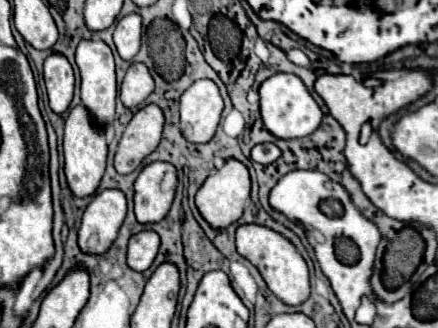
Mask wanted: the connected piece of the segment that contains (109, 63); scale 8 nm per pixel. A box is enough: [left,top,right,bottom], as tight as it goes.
[76,40,118,126]

